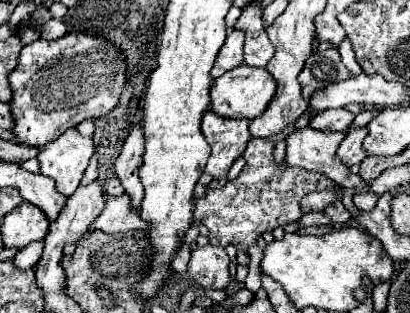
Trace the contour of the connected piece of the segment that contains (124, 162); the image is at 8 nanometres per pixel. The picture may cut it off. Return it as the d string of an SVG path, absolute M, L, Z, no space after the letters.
M135 126L123 144L123 152L115 160L115 174L121 180L125 194L131 198L131 208L137 210L141 206L141 180L139 180L139 166L141 154L145 150L141 126Z

